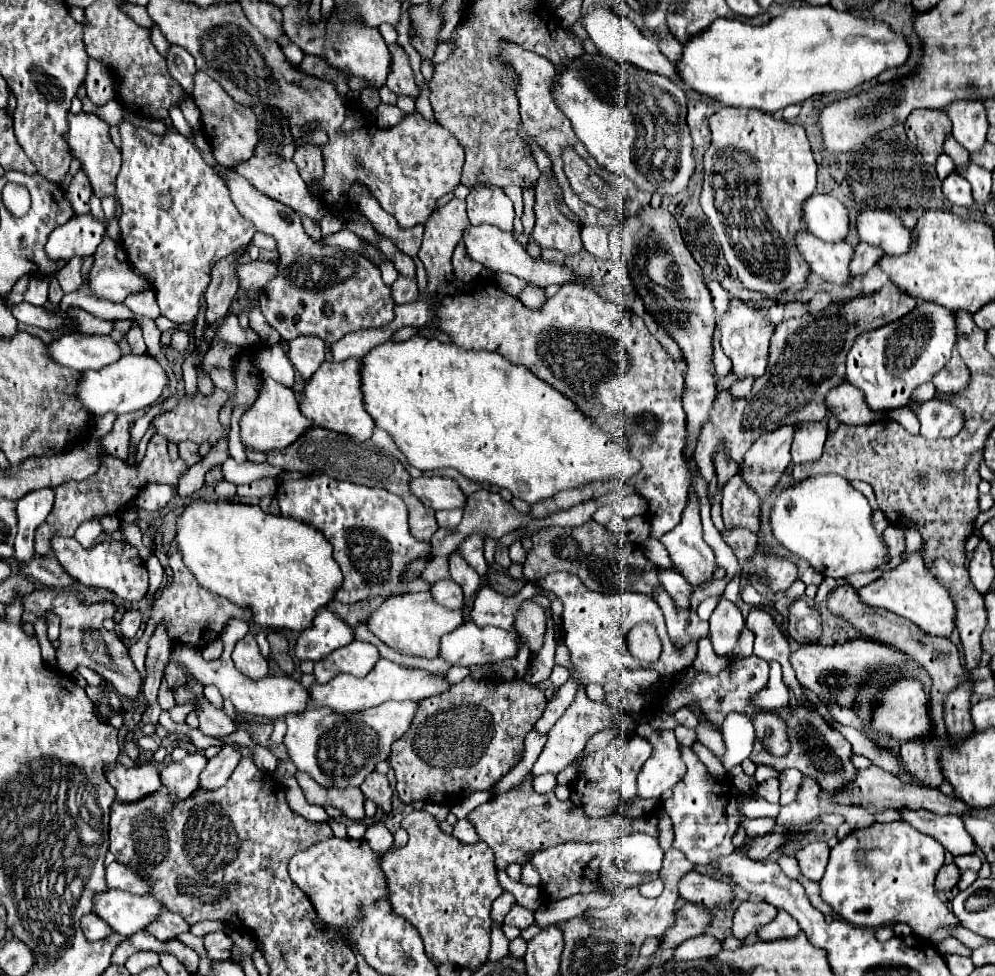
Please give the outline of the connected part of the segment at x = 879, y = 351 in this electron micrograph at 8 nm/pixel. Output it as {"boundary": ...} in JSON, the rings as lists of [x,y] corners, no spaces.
{"boundary":[[[918,301],[914,311],[902,319],[858,335],[846,357],[846,383],[860,389],[864,401],[876,413],[906,407],[912,391],[918,385],[930,381],[932,375],[948,363],[954,341],[956,311],[938,307],[938,303]]]}

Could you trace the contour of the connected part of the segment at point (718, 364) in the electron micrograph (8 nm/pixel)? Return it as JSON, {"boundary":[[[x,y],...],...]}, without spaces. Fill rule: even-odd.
{"boundary":[[[714,343],[714,367],[716,367],[716,375],[718,379],[724,379],[730,371],[732,371],[732,363],[726,357],[726,353],[722,351],[720,343]]]}

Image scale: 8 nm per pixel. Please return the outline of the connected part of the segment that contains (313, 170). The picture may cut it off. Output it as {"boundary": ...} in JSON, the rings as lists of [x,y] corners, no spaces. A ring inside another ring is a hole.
{"boundary":[[[304,143],[296,149],[294,157],[292,157],[294,163],[300,163],[300,177],[310,183],[314,181],[316,177],[322,175],[322,151],[318,145],[314,143]]]}

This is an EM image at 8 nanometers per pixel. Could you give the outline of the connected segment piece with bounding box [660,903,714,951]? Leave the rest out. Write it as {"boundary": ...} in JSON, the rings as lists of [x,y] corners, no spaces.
{"boundary":[[[684,903],[676,911],[676,923],[664,933],[660,951],[666,947],[678,947],[682,941],[702,935],[704,929],[712,923],[712,911],[706,911],[706,907],[698,907],[696,903]]]}

